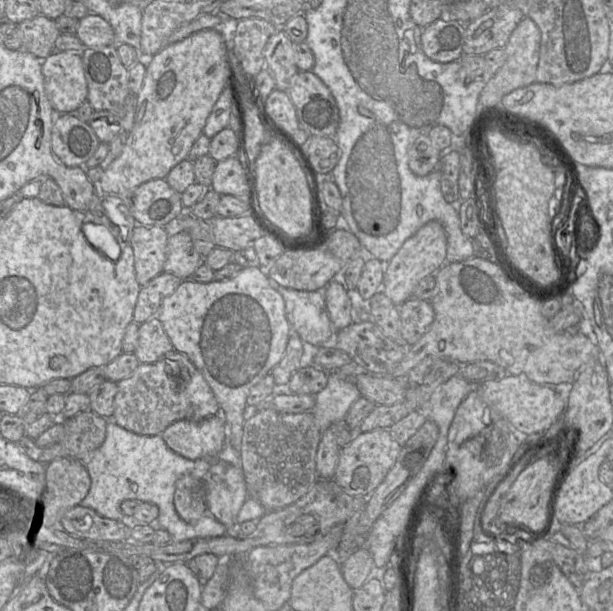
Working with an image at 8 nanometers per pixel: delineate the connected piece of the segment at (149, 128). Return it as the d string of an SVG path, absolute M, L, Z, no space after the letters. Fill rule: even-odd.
M204 29L187 38L167 45L147 60L147 70L140 92L136 96L136 114L122 154L110 162L98 183L102 195L131 196L141 184L153 179L165 179L171 169L187 159L198 137L203 134L211 110L224 87L235 80L229 61L228 38L216 29Z

